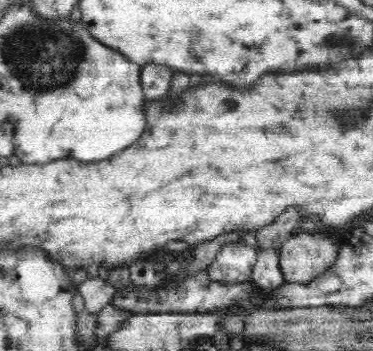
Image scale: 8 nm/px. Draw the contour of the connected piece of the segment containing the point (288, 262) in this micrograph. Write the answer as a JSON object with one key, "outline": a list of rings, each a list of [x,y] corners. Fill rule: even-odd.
{"outline":[[[297,231],[288,237],[281,245],[279,262],[285,282],[306,284],[321,277],[326,271],[334,268],[340,256],[340,249],[345,245],[329,236],[314,231]]]}

